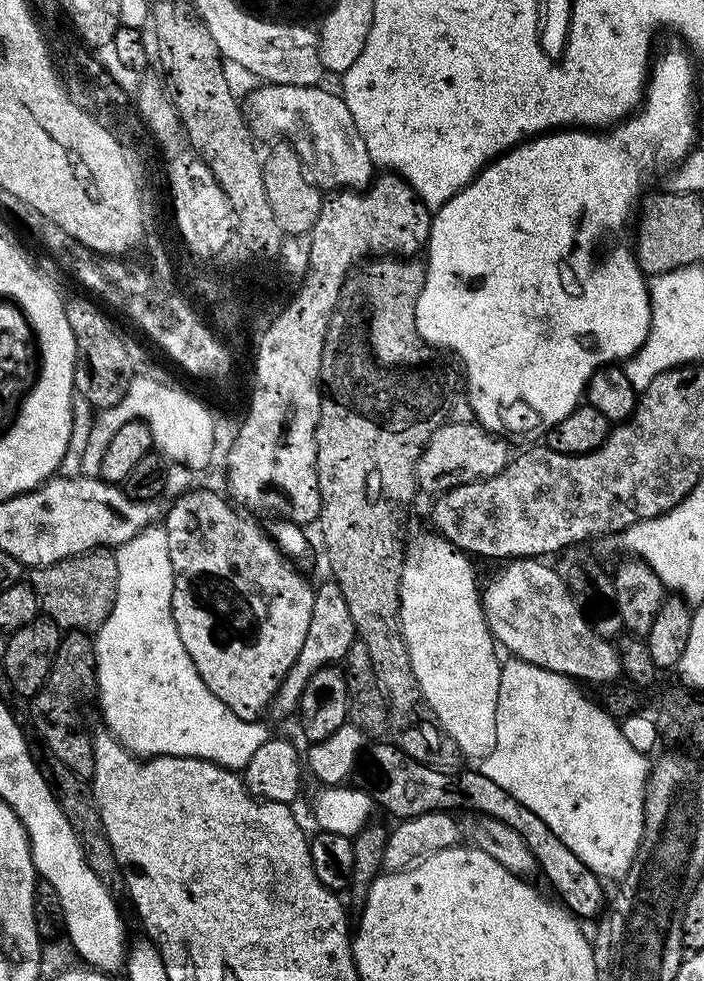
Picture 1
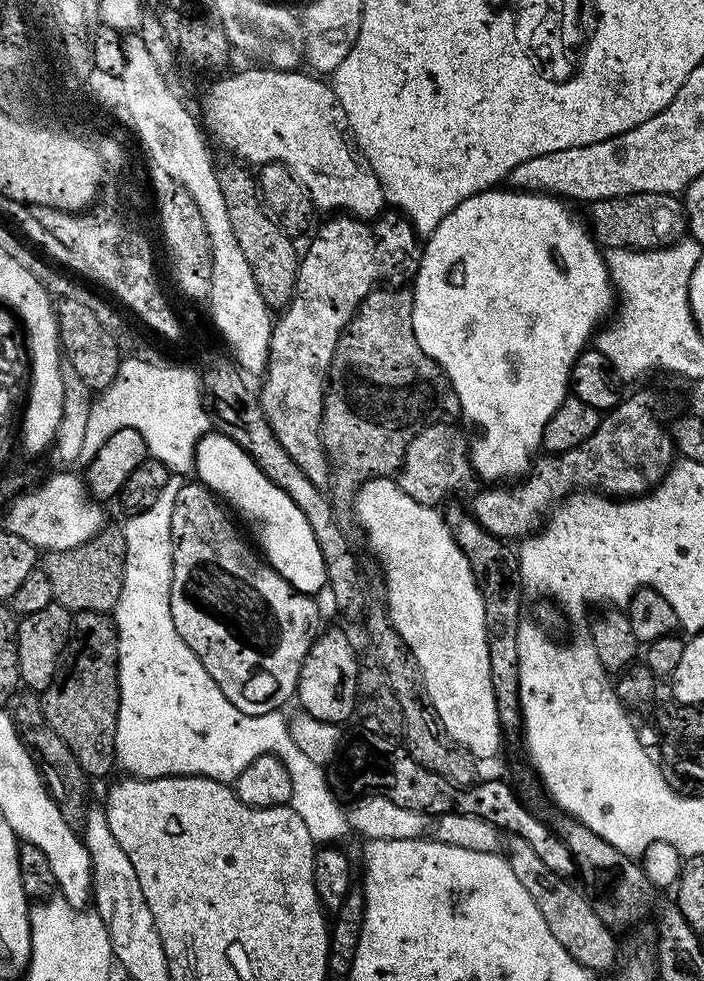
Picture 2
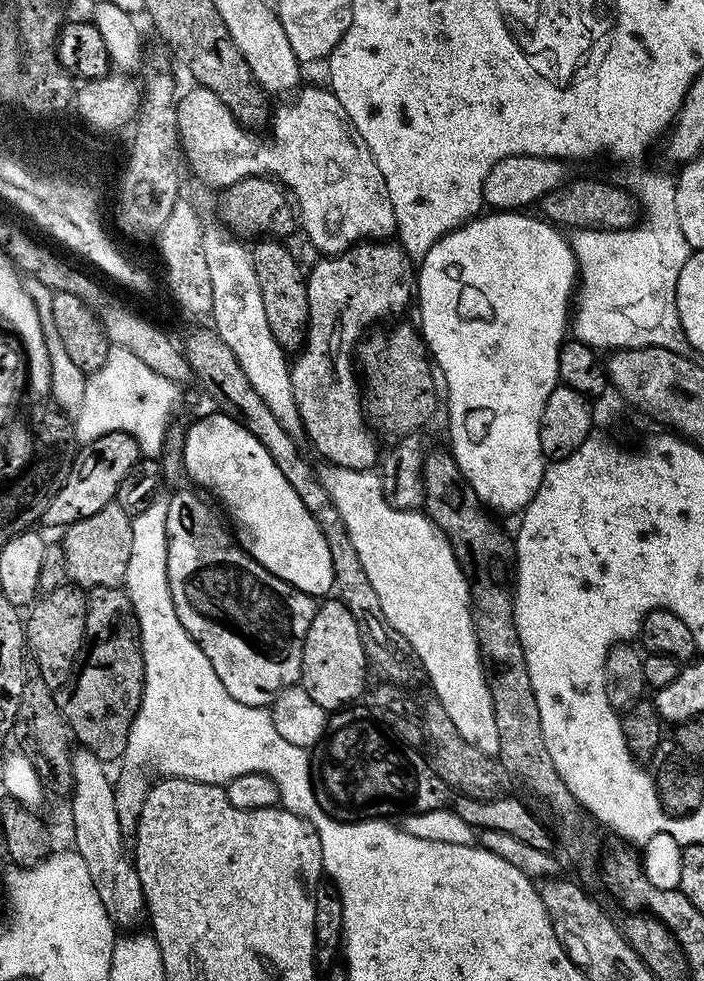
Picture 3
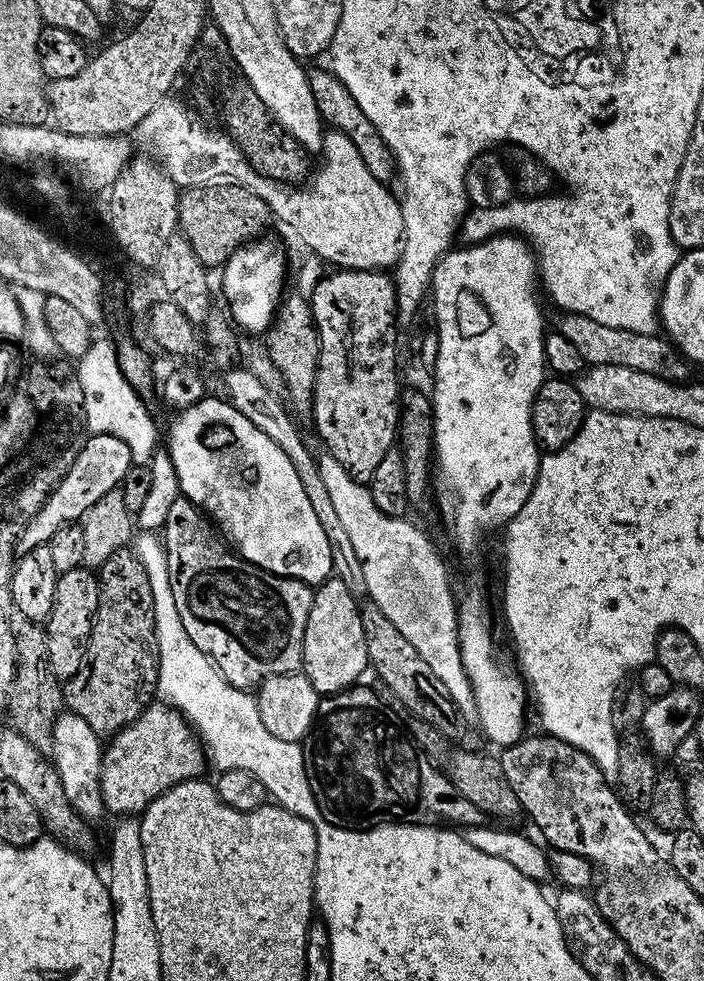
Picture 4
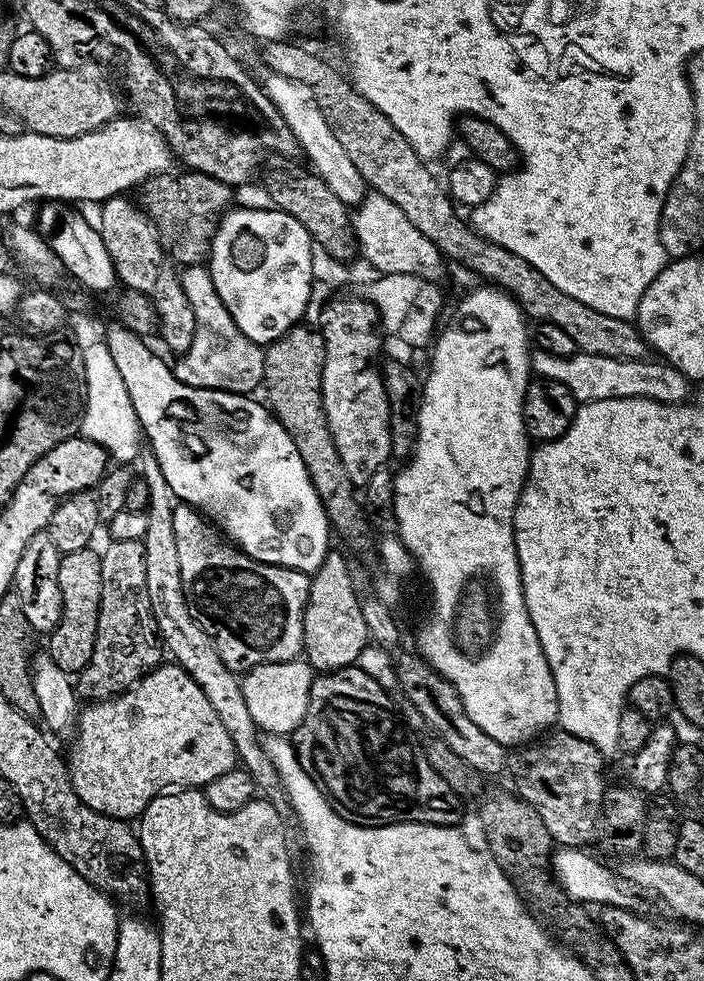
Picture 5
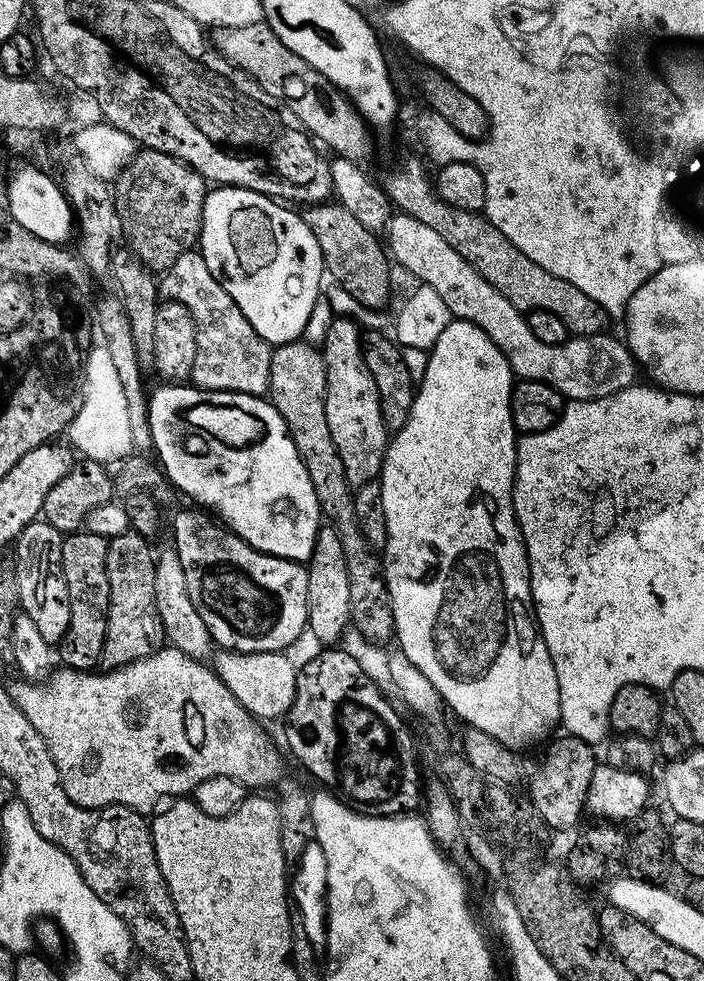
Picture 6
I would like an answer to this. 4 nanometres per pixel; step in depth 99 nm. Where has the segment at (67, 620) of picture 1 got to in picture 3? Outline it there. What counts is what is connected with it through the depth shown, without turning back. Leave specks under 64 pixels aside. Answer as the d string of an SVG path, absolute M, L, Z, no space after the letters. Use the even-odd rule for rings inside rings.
M115 502L102 506L98 514L82 518L63 529L62 547L66 558L68 580L75 587L91 590L94 588L119 588L126 578L130 562L130 550L134 543L132 517Z

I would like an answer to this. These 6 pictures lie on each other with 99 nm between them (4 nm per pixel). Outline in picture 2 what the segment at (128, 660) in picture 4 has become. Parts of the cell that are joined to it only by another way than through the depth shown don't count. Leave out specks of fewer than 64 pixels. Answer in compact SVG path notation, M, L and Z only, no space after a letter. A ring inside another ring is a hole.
M82 612L75 617L74 620L74 648L76 644L76 661L72 664L68 676L65 674L57 675L55 682L48 687L39 697L38 703L40 709L44 712L46 722L51 728L57 732L66 742L66 746L70 746L70 750L74 754L74 758L78 758L78 762L82 766L84 775L89 778L95 776L104 776L111 768L117 767L116 762L116 723L118 722L118 706L120 705L120 687L118 686L118 642L116 641L116 626L111 615L103 612Z

